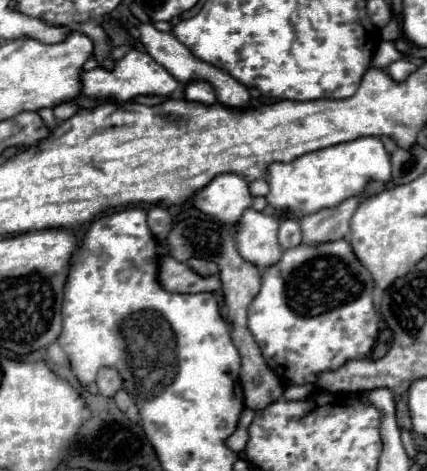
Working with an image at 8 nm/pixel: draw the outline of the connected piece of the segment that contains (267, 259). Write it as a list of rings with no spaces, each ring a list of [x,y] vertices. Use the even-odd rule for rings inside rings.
[[[254,209],[244,211],[240,221],[236,223],[236,245],[240,255],[260,269],[280,261],[282,249],[276,239],[278,225],[280,221],[276,217],[264,215]]]

